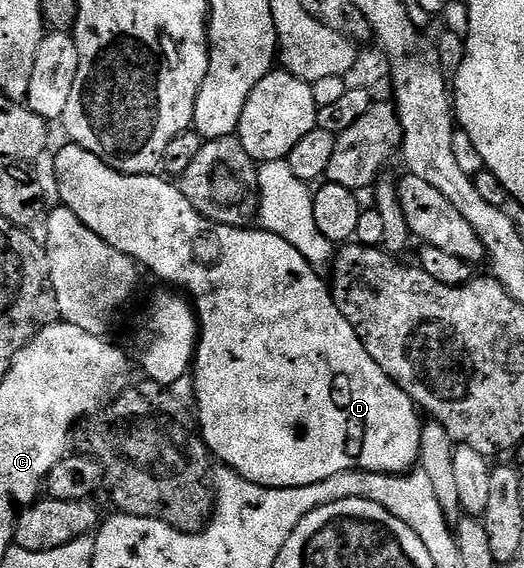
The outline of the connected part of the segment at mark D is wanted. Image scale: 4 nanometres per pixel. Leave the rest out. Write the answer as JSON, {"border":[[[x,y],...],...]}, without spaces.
{"border":[[[70,142],[64,143],[64,148],[60,150],[55,156],[55,184],[59,187],[59,196],[62,207],[67,208],[73,214],[77,214],[77,218],[81,218],[81,222],[85,222],[85,226],[89,226],[89,230],[93,230],[93,234],[97,234],[105,242],[109,242],[109,246],[113,246],[117,250],[121,250],[130,256],[132,260],[138,262],[144,269],[148,268],[153,275],[159,280],[164,280],[164,285],[174,286],[179,290],[191,291],[189,293],[190,299],[193,301],[194,309],[198,315],[198,347],[195,349],[195,357],[193,363],[193,379],[195,382],[195,403],[194,407],[197,410],[197,423],[199,431],[203,437],[203,441],[207,444],[207,450],[212,457],[220,465],[232,468],[235,472],[244,476],[245,479],[251,482],[257,482],[266,488],[296,488],[297,486],[309,486],[313,482],[321,482],[325,478],[333,478],[333,474],[341,474],[342,472],[390,472],[392,474],[406,474],[416,467],[419,463],[419,451],[421,450],[421,430],[424,426],[424,421],[419,420],[421,417],[420,409],[417,407],[414,400],[409,398],[409,394],[405,394],[403,388],[398,388],[388,376],[383,373],[381,366],[377,366],[377,362],[373,362],[373,358],[365,350],[365,346],[361,342],[361,338],[353,330],[353,326],[343,317],[341,310],[336,306],[335,299],[331,296],[331,290],[326,279],[323,280],[320,273],[310,264],[289,242],[285,242],[285,238],[281,238],[272,232],[263,231],[259,226],[244,226],[235,228],[231,224],[218,224],[216,220],[209,219],[208,216],[202,216],[199,211],[194,208],[189,202],[189,198],[185,198],[185,194],[181,191],[178,183],[172,182],[170,179],[164,178],[159,174],[152,174],[150,176],[130,176],[124,172],[113,170],[101,158],[97,158],[97,154],[93,154],[89,150],[82,148],[80,144],[73,144]]]}

